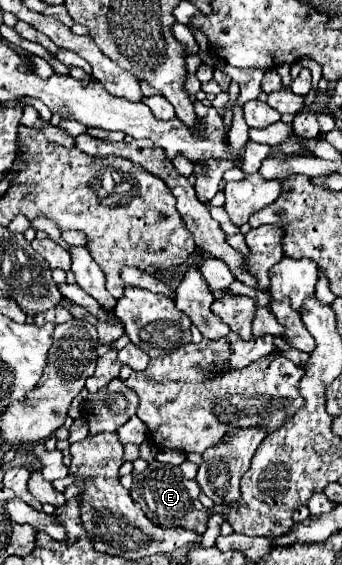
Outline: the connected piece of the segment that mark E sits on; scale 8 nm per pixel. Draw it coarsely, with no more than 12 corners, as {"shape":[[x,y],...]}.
{"shape":[[151,462],[131,498],[151,522],[203,534],[207,508],[179,466]]}

